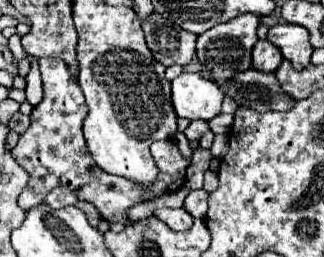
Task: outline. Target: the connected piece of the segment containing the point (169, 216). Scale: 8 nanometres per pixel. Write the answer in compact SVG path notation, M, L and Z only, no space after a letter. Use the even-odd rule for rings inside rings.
M157 209L155 217L173 231L187 231L193 225L193 217L185 209Z

